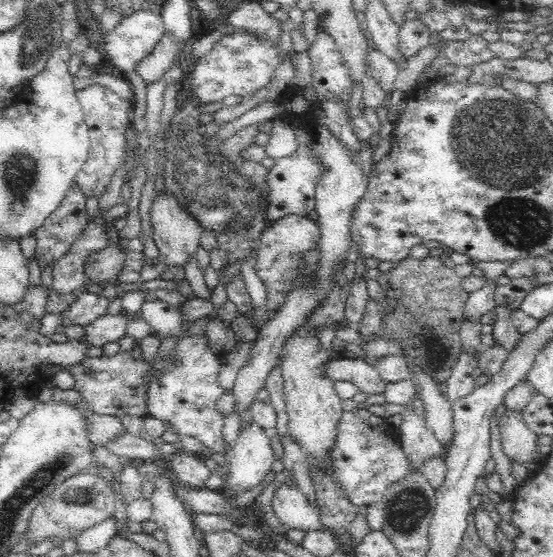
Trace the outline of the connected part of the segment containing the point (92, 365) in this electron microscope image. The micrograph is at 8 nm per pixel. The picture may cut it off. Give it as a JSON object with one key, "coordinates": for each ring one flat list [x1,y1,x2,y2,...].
{"coordinates":[[121,352,112,358,86,357,82,362,63,366,72,374,77,390,87,402,89,412,106,416,124,416,132,414,144,418,144,404,147,400,149,387,144,384,144,374,150,374,150,366,140,357,140,362,134,362,128,352]]}

